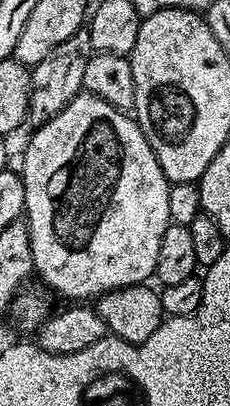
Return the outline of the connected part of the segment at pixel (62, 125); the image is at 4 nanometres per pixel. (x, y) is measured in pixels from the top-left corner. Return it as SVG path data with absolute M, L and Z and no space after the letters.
M81 91L57 116L31 135L24 152L22 179L35 275L40 275L68 302L88 302L119 288L145 283L147 276L155 273L158 246L170 223L170 185L140 125L127 111Z

